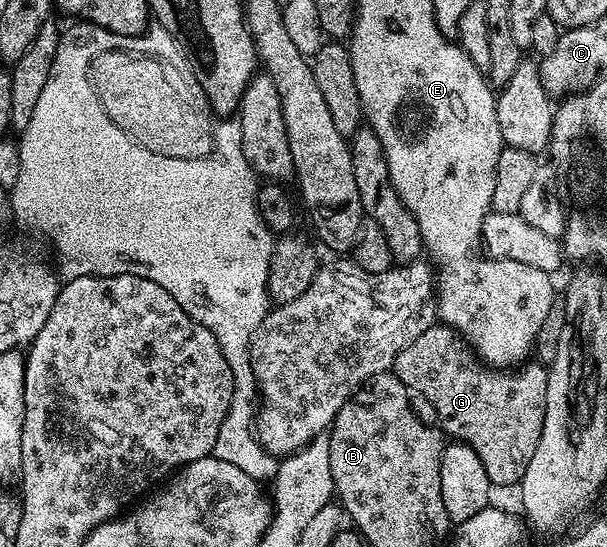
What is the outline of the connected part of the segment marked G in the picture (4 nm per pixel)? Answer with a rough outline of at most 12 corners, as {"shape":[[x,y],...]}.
{"shape":[[437,323],[391,372],[516,487],[546,419],[539,363],[481,367]]}

